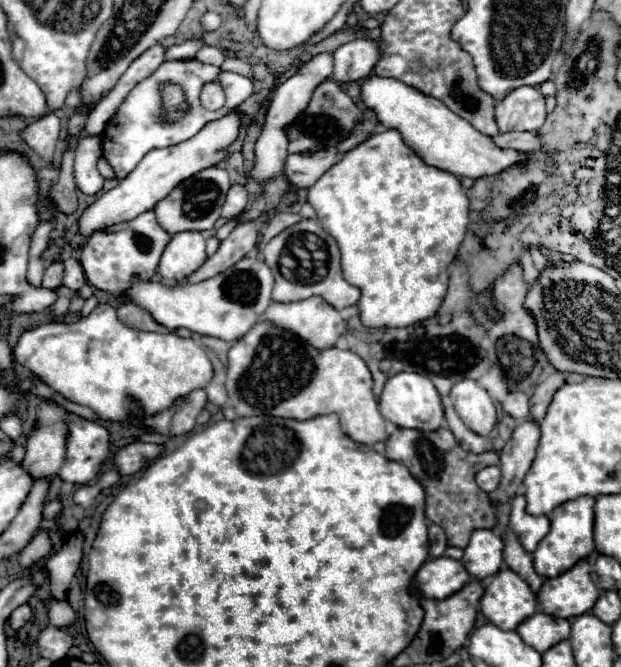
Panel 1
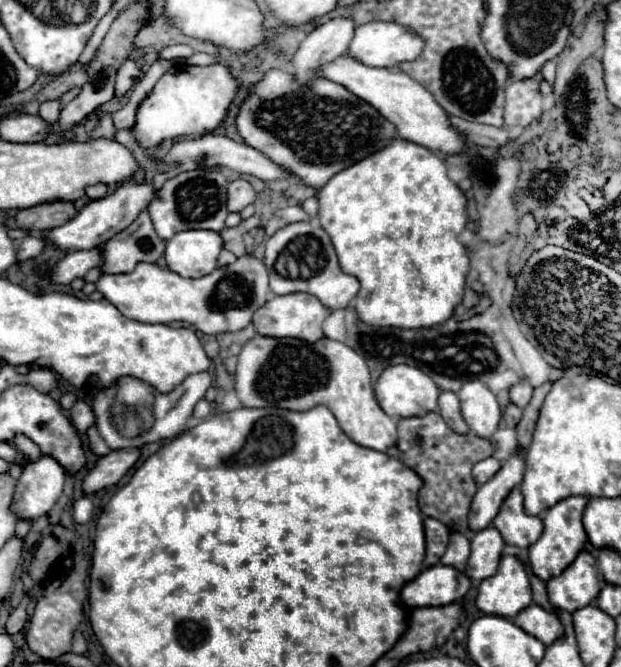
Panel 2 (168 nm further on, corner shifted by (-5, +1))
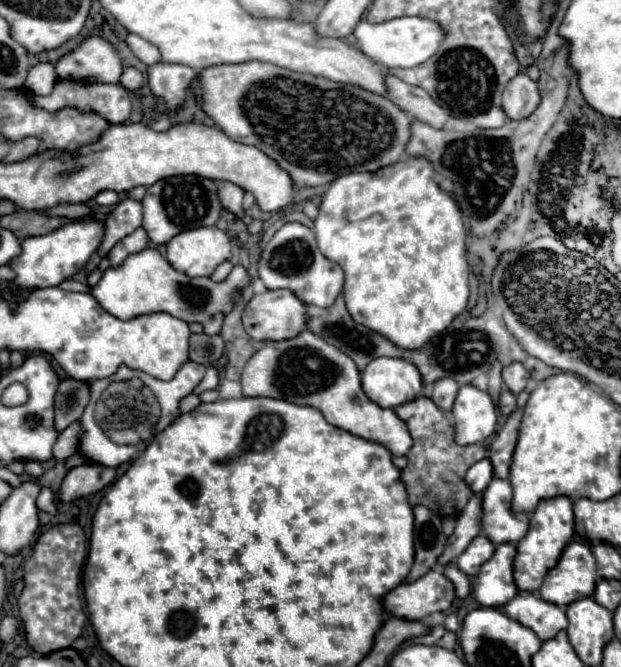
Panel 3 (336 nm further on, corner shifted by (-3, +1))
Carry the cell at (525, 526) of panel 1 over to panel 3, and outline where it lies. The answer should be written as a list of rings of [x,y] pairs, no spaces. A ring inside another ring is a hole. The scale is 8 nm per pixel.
[[[493,478],[483,492],[483,534],[493,544],[519,542],[525,536],[525,526],[529,526],[529,514],[511,512],[513,490],[509,480]]]

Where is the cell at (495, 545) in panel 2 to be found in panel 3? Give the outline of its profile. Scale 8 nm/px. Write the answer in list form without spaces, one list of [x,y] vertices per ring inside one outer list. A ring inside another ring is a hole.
[[[479,534],[477,538],[473,538],[473,542],[465,548],[465,552],[461,554],[461,558],[457,558],[457,566],[467,574],[467,576],[475,576],[477,570],[493,556],[493,542],[489,542],[489,538],[485,538],[485,534]]]

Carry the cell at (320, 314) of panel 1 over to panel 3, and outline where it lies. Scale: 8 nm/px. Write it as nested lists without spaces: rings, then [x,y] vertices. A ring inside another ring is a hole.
[[[267,290],[259,296],[253,296],[251,302],[243,310],[243,326],[247,334],[255,340],[285,340],[295,338],[305,330],[305,322],[309,320],[307,304],[301,302],[291,290]]]

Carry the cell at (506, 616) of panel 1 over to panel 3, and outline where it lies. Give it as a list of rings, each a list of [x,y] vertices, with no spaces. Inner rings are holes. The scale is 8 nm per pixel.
[[[501,544],[493,558],[481,566],[473,584],[473,598],[481,606],[501,608],[513,594],[519,594],[513,586],[513,554],[517,554],[515,544]]]

